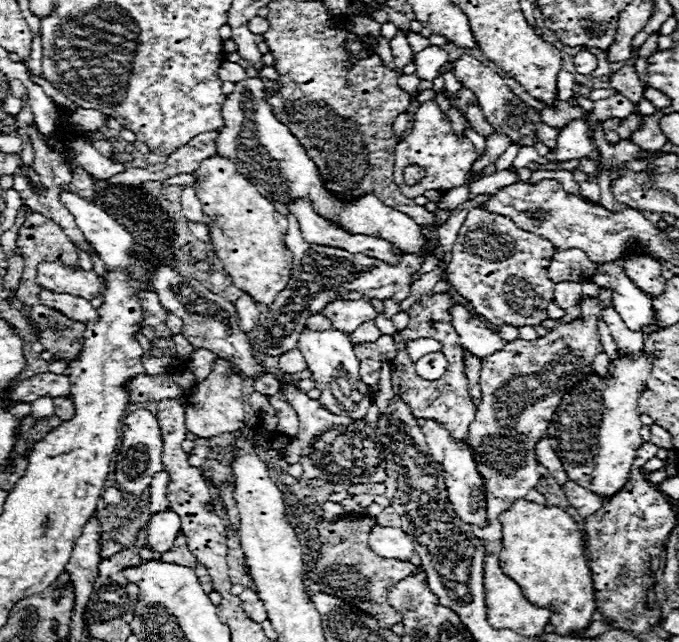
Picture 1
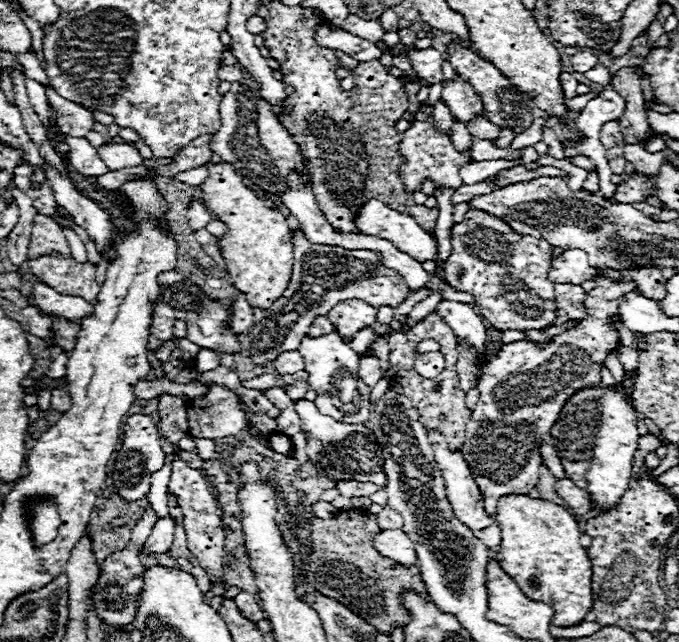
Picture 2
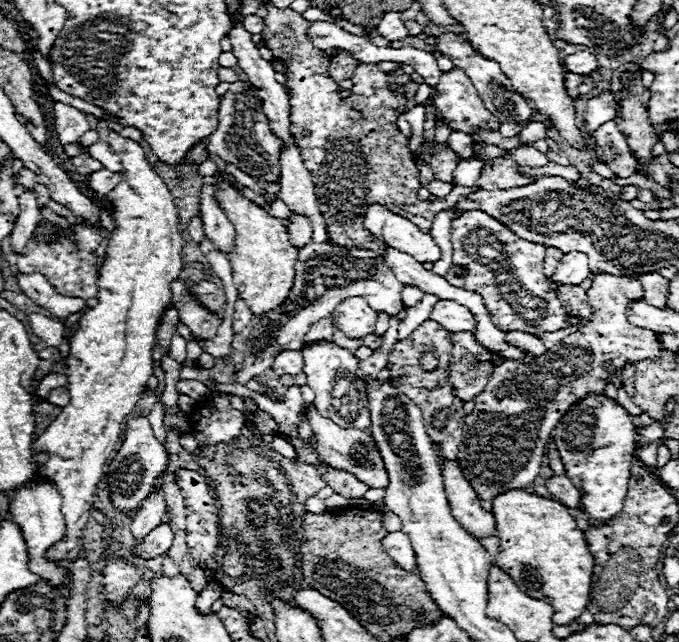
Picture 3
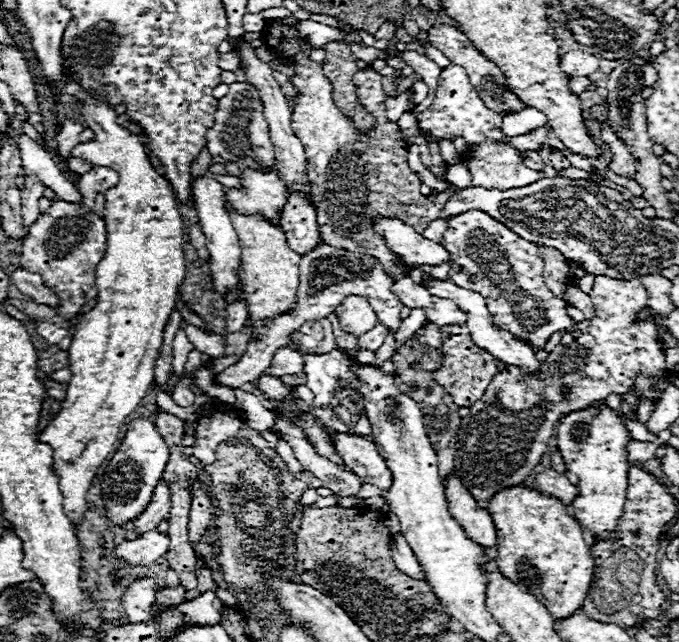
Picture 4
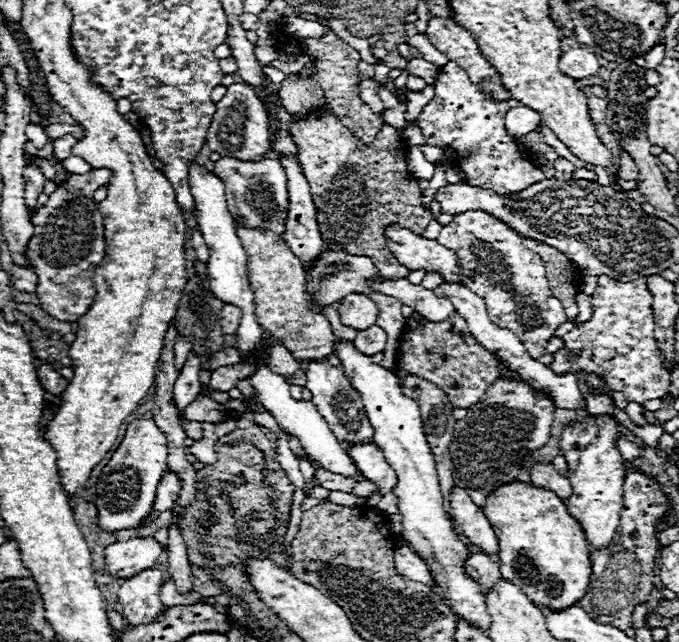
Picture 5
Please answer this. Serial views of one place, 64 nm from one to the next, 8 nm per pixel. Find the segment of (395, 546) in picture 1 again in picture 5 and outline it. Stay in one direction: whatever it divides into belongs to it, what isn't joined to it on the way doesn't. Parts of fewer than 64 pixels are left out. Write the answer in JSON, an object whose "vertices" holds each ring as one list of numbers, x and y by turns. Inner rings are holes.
{"vertices":[[398,546,394,550,394,562,396,562,396,570,402,576,406,576,408,580,416,580,416,582,428,584,430,588,436,586,428,564,416,552,412,552,408,546]]}

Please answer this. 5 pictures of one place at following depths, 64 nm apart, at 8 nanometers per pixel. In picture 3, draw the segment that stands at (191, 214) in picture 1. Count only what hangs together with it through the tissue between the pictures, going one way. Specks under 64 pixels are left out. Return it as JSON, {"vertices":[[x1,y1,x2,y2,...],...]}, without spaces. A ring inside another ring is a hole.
{"vertices":[[196,214,196,216,190,220,190,224,188,224,188,234,192,236,192,240,194,240,196,244,202,242,204,232,202,232,202,220,200,220,200,214]]}

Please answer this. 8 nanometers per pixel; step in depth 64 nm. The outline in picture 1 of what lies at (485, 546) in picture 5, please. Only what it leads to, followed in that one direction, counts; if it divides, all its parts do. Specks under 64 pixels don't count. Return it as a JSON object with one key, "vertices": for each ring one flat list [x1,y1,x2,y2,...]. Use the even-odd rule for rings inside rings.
{"vertices":[[426,420,420,424,426,442,430,446,432,458,442,466,444,470,444,480,446,480,446,488,448,488,448,500,452,500,452,508,456,508,456,516,460,516,460,520,464,520,466,524,474,524,474,526,488,526,488,518,486,518,486,498,484,498,484,484,482,478,476,470,476,462,472,458,472,450,468,448,466,440,462,442,452,442,448,436,448,430,442,428,440,424,436,424,434,420]]}

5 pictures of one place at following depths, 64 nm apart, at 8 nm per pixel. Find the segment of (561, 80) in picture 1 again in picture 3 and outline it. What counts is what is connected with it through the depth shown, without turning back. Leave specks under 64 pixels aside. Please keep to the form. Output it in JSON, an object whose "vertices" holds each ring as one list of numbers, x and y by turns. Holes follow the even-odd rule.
{"vertices":[[566,74,566,90,568,90,568,94,572,96,572,98,578,98,578,86,582,84,584,80,582,80,582,76,576,76,576,74]]}

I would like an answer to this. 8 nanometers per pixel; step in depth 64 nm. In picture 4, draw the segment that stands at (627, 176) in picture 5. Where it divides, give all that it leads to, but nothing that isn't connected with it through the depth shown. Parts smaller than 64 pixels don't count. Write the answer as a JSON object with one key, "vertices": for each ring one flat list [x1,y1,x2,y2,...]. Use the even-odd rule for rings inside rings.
{"vertices":[[608,124,602,126,602,140,610,144,610,152,612,152,612,160,610,160,610,170,618,176,624,178,634,178,636,172,636,162,632,158,632,154,626,150,626,146,616,138,616,134,610,130]]}

